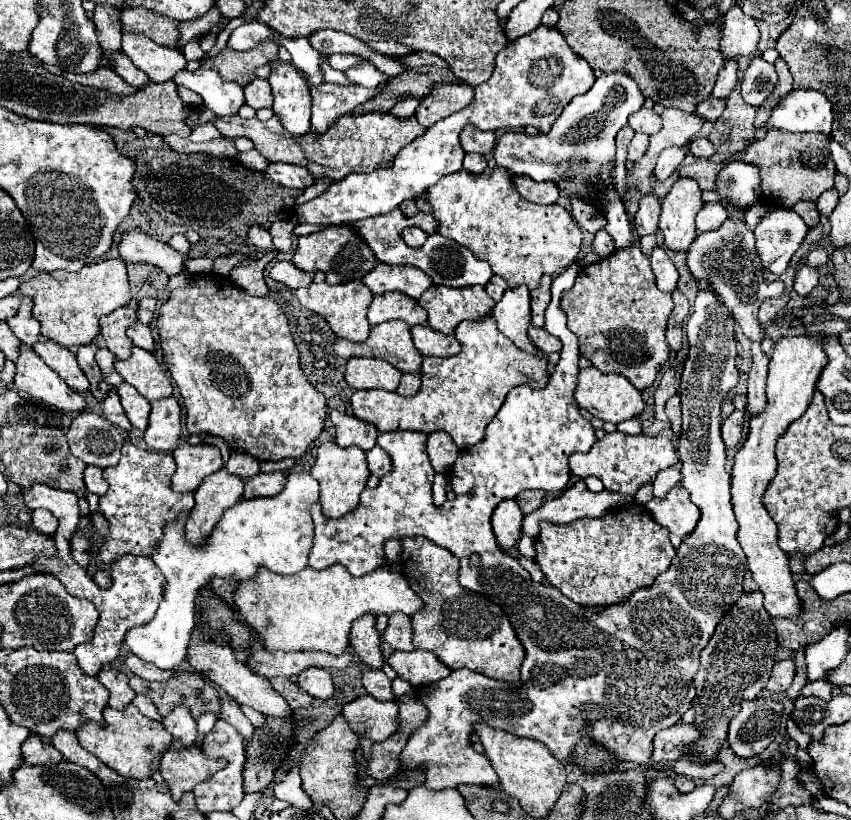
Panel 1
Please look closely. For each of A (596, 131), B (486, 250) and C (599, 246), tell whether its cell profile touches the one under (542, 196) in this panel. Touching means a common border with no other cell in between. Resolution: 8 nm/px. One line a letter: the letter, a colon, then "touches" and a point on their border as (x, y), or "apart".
A: touches (540, 181)
B: touches (525, 199)
C: apart

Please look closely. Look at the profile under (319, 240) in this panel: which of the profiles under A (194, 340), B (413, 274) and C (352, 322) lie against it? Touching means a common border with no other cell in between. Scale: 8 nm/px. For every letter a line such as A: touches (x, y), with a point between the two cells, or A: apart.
A: apart
B: touches (370, 270)
C: touches (333, 284)

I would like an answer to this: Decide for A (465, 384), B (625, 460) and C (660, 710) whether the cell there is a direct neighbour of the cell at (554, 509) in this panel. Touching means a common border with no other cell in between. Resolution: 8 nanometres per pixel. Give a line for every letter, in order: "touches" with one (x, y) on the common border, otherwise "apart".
A: apart
B: touches (618, 493)
C: touches (559, 492)

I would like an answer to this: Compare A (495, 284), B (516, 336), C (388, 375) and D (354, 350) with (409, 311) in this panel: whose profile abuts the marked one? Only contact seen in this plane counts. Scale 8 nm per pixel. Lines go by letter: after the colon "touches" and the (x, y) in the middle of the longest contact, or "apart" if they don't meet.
A: apart
B: apart
C: apart
D: touches (393, 319)

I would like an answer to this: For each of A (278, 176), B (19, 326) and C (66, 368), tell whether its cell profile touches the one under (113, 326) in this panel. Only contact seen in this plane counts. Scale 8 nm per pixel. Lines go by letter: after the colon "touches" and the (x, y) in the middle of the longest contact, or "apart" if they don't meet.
A: apart
B: apart
C: apart

